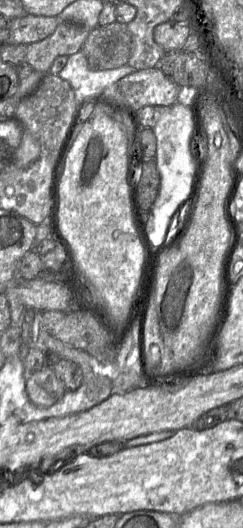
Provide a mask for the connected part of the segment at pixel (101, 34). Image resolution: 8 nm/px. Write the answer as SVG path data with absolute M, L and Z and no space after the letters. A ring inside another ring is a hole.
M115 21L91 29L82 51L93 70L115 69L127 64L133 53L133 41L127 24Z

